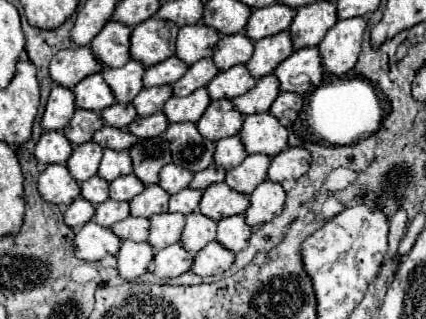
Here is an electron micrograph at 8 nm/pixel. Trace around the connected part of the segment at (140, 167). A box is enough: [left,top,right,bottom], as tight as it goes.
[129,135,171,185]

